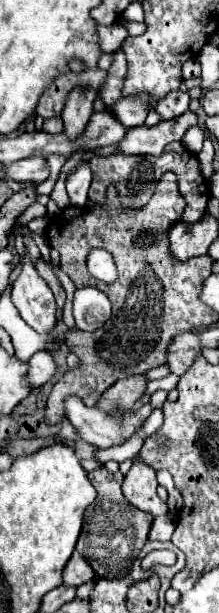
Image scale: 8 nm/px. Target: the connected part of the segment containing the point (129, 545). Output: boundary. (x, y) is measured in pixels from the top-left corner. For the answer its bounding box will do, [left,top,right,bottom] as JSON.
[76,467,154,579]

